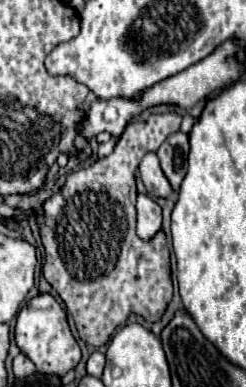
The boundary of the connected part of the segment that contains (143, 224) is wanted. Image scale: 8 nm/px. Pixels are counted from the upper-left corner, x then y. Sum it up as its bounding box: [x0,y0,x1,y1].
[137,194,161,240]

